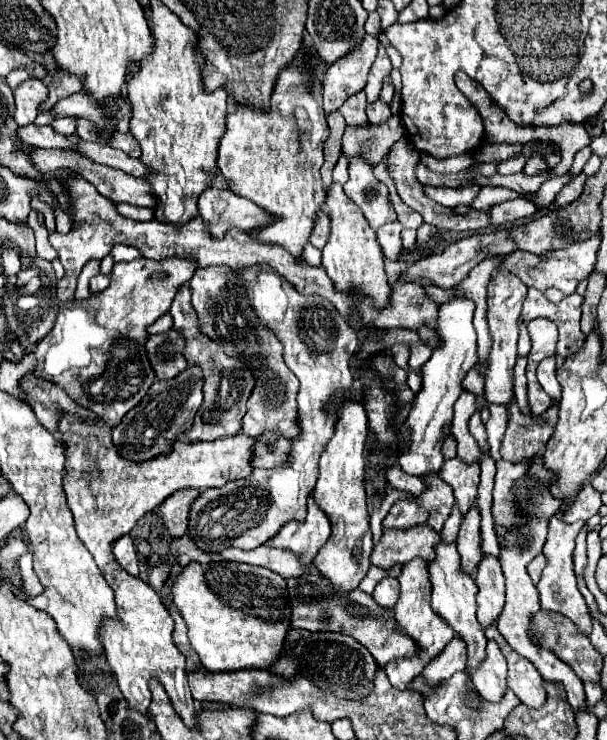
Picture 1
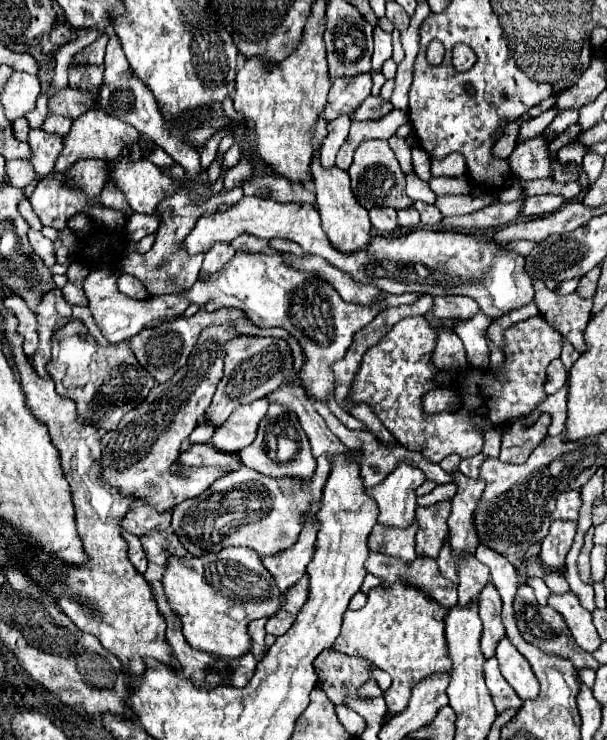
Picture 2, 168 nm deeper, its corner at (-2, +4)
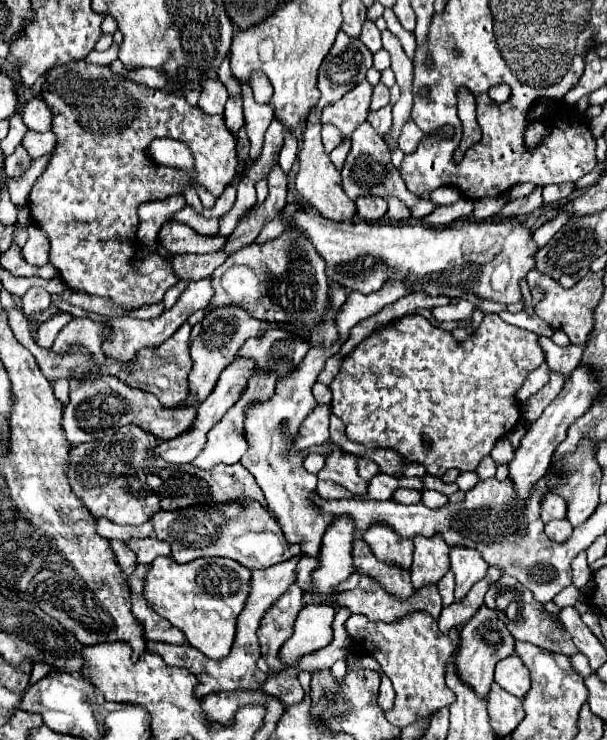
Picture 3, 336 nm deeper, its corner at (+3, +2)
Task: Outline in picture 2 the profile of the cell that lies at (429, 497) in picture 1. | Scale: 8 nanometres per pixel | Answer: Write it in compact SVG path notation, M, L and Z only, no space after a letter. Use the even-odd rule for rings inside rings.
M443 500L431 506L417 506L417 554L437 558L443 540L447 538L447 518L451 514L451 502Z

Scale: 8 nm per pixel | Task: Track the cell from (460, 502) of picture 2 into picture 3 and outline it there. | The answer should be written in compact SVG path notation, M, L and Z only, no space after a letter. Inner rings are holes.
M454 546L454 550L450 548L450 560L452 560L454 578L456 578L454 602L460 602L460 598L466 598L470 588L486 576L488 564L478 552L470 548L460 548L460 546Z

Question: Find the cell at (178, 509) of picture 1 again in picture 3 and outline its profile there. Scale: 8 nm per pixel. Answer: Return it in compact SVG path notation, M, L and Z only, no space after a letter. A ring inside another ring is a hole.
M98 520L98 534L106 540L130 540L130 538L148 538L152 534L152 522L144 522L140 526L120 526L108 520Z

